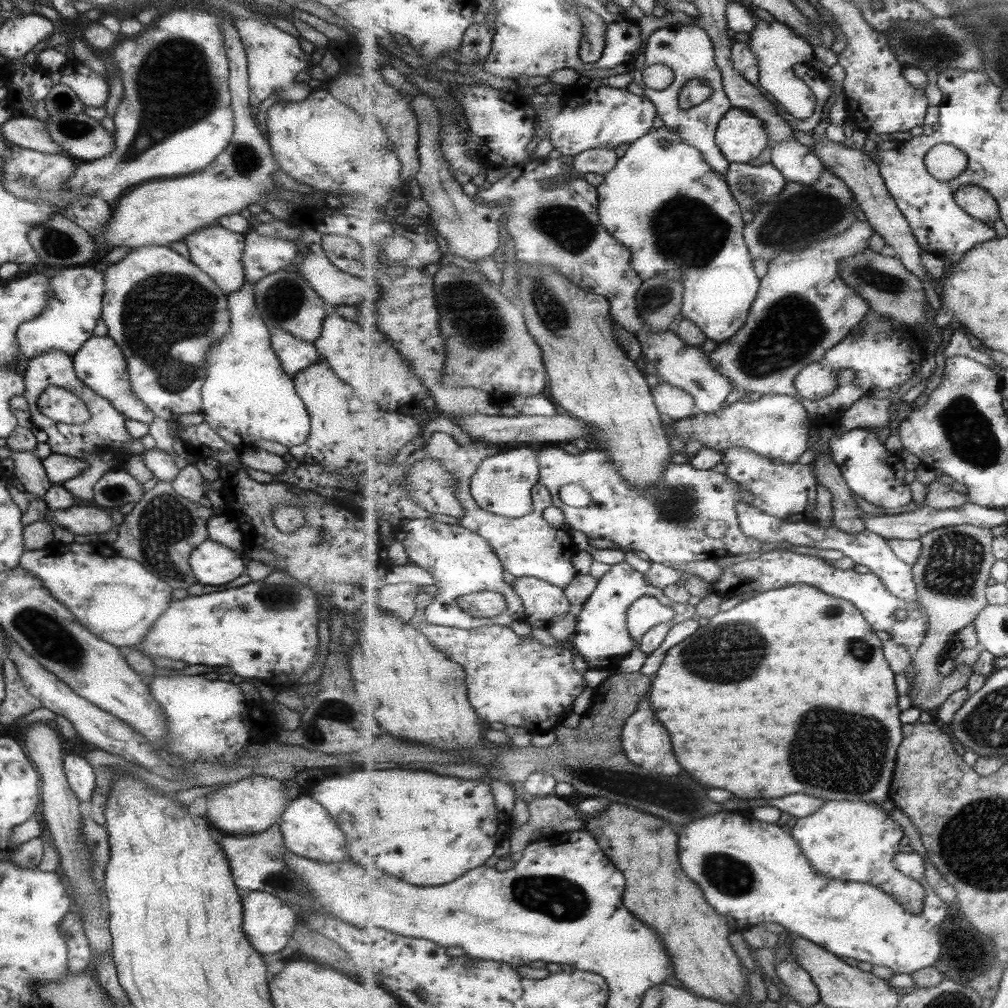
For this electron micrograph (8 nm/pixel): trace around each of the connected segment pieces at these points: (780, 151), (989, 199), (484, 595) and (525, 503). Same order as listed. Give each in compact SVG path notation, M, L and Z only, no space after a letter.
M797 139L777 143L772 148L770 158L770 162L791 182L813 186L825 170L824 162L816 153Z
M965 185L955 191L955 200L963 210L984 223L993 224L1000 216L1000 206L996 198L979 185Z
M495 591L473 592L458 600L459 606L473 618L493 618L507 610L506 596Z
M528 446L489 456L472 477L472 495L483 510L509 518L527 516L535 510L532 489L540 483L539 470L540 454Z

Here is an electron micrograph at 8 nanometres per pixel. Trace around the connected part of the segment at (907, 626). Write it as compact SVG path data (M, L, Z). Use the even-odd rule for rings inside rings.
M774 549L755 559L745 559L740 563L727 566L723 574L722 578L714 583L714 592L725 598L739 596L745 601L755 598L759 592L785 588L785 586L793 586L799 582L823 588L823 592L831 596L838 596L852 602L863 613L863 616L866 616L867 622L875 631L888 632L895 642L906 646L912 655L918 651L928 634L930 617L926 609L922 605L919 606L919 600L907 602L891 594L881 577L871 571L859 573L853 569L841 570L835 568L829 560L817 556ZM899 609L908 612L907 620L897 620L896 612Z

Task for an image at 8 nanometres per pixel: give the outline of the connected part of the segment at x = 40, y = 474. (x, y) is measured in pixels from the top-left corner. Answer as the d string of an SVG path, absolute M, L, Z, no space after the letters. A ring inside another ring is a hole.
M11 450L9 457L13 459L15 481L21 482L29 494L43 497L52 483L47 480L40 459L34 452L15 452L14 450Z

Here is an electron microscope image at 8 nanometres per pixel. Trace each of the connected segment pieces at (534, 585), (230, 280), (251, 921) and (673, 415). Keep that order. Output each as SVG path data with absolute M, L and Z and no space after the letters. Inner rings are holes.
M523 576L521 578L516 578L513 581L513 588L515 592L522 598L524 606L526 608L526 619L525 621L537 628L551 628L553 624L559 622L564 616L569 614L571 610L571 601L566 595L566 590L564 588L559 588L546 580L541 580L537 577Z
M213 224L187 233L183 242L187 246L189 260L207 274L225 296L242 286L245 280L241 255L245 243L241 233Z
M247 891L241 893L242 904L242 931L245 933L249 944L259 954L271 955L271 952L289 950L290 936L293 926L297 923L297 915L282 900L271 893L263 891Z
M664 382L652 388L659 413L669 416L674 421L687 419L698 413L694 396L681 388Z

